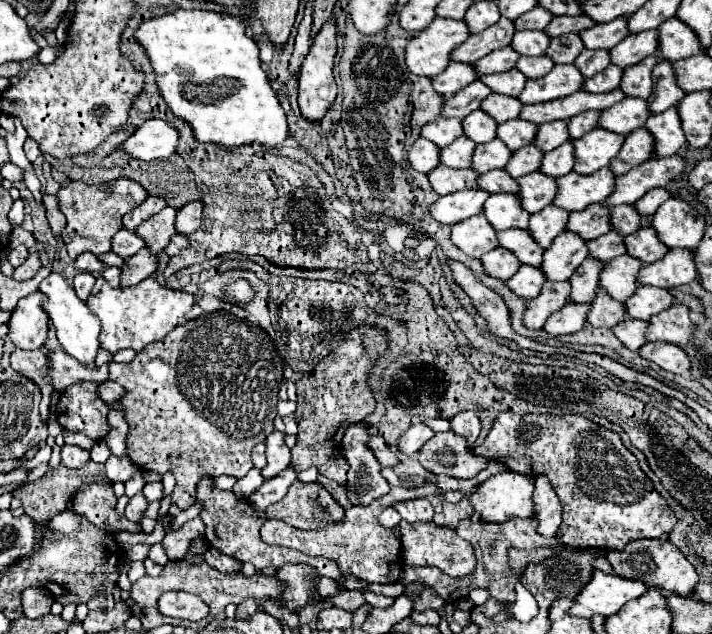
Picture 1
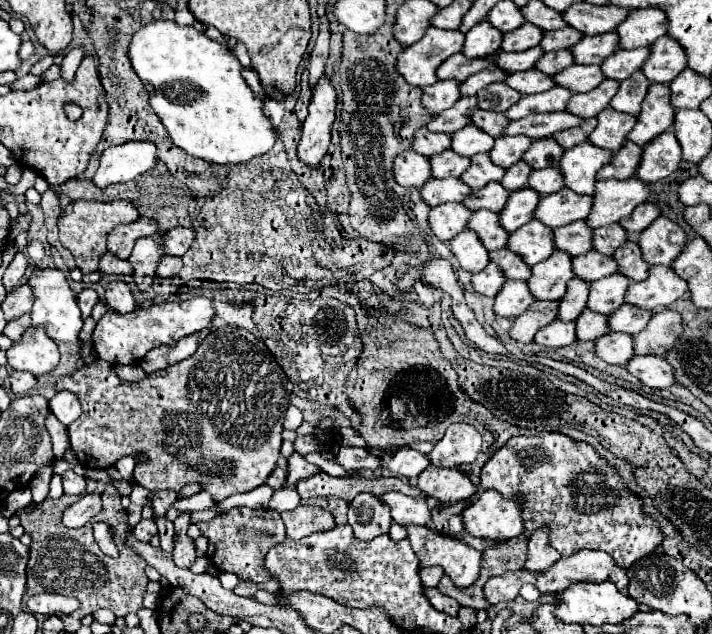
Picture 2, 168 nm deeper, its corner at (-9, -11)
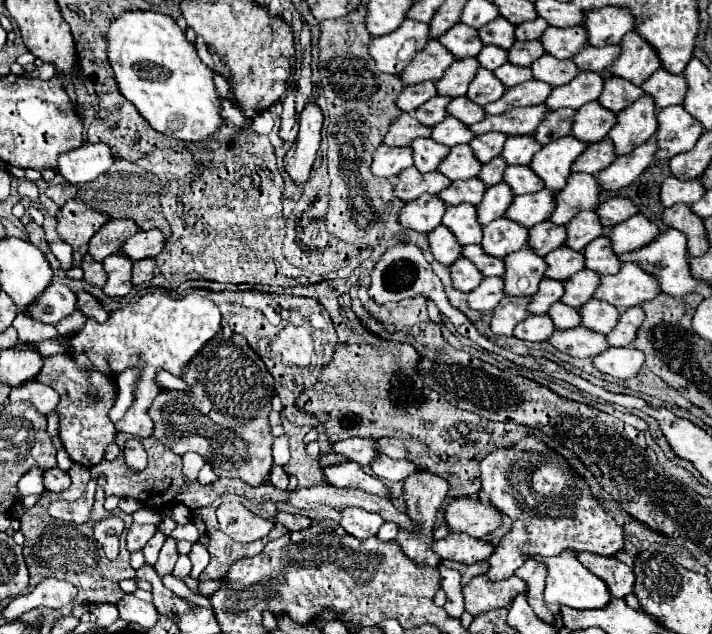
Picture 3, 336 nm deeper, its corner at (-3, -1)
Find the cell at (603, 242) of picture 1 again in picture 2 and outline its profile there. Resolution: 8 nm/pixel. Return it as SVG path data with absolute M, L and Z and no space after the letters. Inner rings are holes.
M589 251L587 255L573 257L573 271L575 277L591 283L601 277L613 275L617 271L617 263L613 261L613 257L605 257L597 251Z

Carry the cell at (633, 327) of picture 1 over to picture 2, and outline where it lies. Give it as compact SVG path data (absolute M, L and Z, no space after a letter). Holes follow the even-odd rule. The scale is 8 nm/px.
M605 333L595 339L595 355L609 365L625 365L633 353L633 337L625 333Z

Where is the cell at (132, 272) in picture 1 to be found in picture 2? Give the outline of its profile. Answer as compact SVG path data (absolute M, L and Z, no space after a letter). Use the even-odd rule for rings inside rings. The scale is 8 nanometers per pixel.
M123 281L107 283L107 291L101 297L101 301L105 301L109 309L119 311L119 313L135 311L135 299L133 299L133 295L129 291L129 285L123 283Z

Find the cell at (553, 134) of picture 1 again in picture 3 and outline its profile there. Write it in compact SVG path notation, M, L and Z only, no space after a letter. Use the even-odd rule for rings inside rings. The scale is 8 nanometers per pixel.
M521 135L521 137L507 137L505 141L505 149L503 149L503 157L507 161L507 165L529 165L531 159L535 157L535 153L541 149L543 145L533 137L533 135Z

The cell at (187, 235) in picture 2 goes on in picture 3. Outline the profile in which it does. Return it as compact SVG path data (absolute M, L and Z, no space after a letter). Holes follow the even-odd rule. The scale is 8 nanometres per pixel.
M149 229L149 231L139 231L137 235L133 235L123 247L121 253L125 253L127 257L131 257L133 261L139 259L147 259L147 257L155 257L161 253L161 249L165 247L165 233L161 229Z

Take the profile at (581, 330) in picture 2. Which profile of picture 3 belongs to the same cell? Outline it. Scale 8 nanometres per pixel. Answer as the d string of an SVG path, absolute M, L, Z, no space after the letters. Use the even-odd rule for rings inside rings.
M563 301L553 303L553 307L549 309L547 315L553 319L557 329L573 329L573 327L581 325L579 311L575 307L571 307L571 305L563 305Z

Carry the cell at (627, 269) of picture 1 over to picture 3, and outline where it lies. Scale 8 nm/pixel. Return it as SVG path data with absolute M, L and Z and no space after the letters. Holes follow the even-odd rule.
M583 269L581 273L575 273L573 277L569 277L569 281L565 281L563 303L579 309L593 297L599 285L601 285L601 275L591 269Z

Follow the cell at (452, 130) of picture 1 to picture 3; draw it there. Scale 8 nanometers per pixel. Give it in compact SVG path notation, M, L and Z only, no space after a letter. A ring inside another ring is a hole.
M403 113L385 135L385 143L391 147L407 147L417 137L429 137L431 129L421 125L411 113Z

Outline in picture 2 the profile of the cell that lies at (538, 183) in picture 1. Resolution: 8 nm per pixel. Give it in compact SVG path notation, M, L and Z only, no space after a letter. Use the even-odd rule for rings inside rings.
M519 189L515 193L509 193L509 199L499 211L499 225L505 231L515 231L521 225L531 221L531 215L539 203L539 193L529 191L529 189Z

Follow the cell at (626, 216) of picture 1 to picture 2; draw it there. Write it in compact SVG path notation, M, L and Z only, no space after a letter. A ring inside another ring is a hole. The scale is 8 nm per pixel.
M619 223L599 227L599 229L595 229L595 235L593 235L593 249L603 255L611 255L615 251L615 247L621 247L627 241L625 237L627 237L627 233L623 227L619 227Z

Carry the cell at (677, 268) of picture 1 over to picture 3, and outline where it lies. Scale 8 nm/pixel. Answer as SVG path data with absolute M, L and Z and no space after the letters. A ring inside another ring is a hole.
M625 263L621 273L601 279L601 289L597 289L593 297L603 299L623 311L641 305L659 293L661 285L653 273L641 269L637 263Z

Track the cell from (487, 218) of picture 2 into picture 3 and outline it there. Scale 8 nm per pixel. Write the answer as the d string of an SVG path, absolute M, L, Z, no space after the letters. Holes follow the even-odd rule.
M469 203L447 207L443 223L457 235L461 245L479 243L483 239L483 225L477 219L477 209Z

